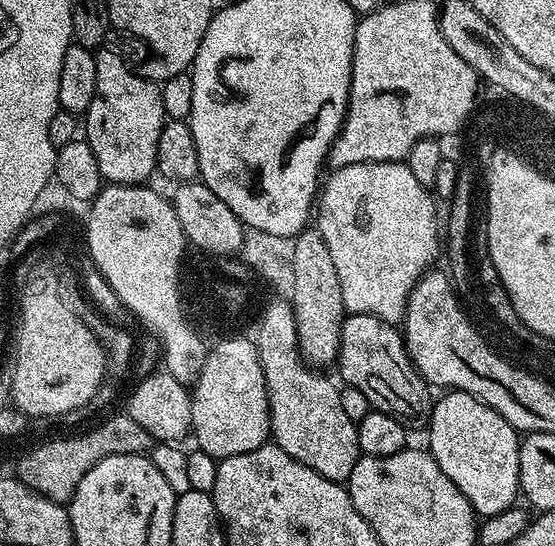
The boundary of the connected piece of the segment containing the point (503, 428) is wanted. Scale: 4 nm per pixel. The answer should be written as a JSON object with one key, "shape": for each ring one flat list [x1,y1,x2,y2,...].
{"shape":[[448,390,444,399,436,398,431,408,431,447,429,453,441,465,441,473,465,493,465,497,470,501,471,508,476,516,486,517,496,515,505,509,516,506,520,498,519,490,519,445,521,442,520,432,515,430,501,413,494,411,489,405,485,405,477,397,473,397,464,391]]}

